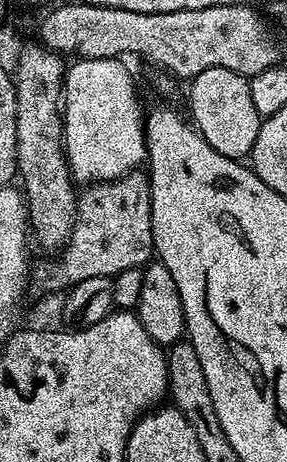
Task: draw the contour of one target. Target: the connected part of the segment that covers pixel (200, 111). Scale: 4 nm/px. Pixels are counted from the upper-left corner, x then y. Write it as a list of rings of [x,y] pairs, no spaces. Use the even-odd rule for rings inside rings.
[[[201,70],[189,82],[191,93],[187,100],[191,103],[191,116],[194,127],[217,150],[217,154],[225,154],[225,158],[246,161],[253,150],[253,142],[257,142],[261,118],[257,114],[257,106],[253,106],[250,79],[233,70]]]

